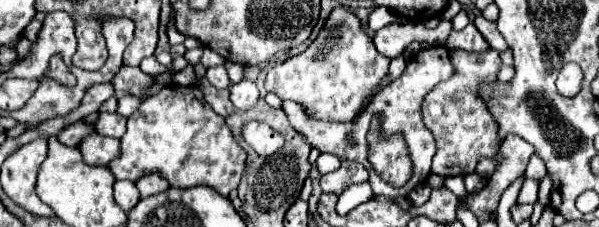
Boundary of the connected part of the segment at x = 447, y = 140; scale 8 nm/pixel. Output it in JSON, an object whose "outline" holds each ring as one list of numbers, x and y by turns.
{"outline":[[449,49,449,54,455,67,455,75,429,91,421,105,423,123,433,133,437,145,431,171,441,177,473,173,479,157,487,157,497,151,497,123,493,121,485,103,477,97,477,87,485,81,497,79,497,71,501,65,500,55,493,49,481,53]]}

